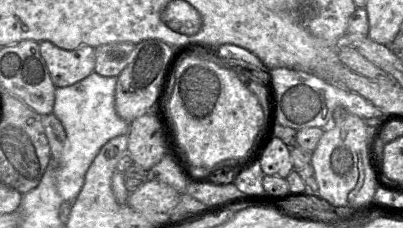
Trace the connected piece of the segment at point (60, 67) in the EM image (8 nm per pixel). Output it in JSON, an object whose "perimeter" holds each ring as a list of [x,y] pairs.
{"perimeter":[[[37,41],[54,85],[71,86],[90,75],[95,69],[95,48],[82,45],[74,50],[59,48],[50,41]]]}

